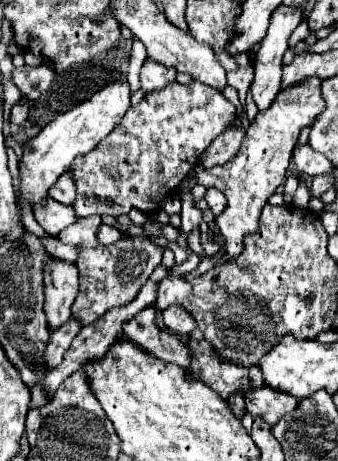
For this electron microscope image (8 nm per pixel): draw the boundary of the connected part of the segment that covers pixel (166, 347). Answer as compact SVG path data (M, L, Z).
M147 308L141 314L137 314L135 318L131 318L131 322L127 322L123 326L123 330L125 330L125 336L133 338L133 342L139 348L147 350L149 354L153 354L165 362L179 364L183 368L191 366L189 346L185 342L177 340L175 334L157 326L153 308Z

